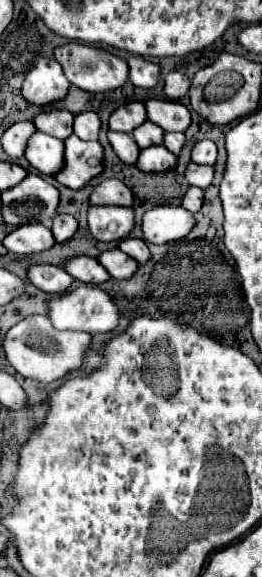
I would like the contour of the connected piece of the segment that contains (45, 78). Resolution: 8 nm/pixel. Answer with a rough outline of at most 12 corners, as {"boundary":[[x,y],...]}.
{"boundary":[[41,59],[23,81],[37,107],[67,97],[69,81],[55,59]]}

